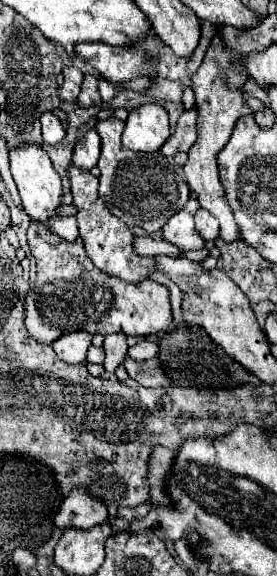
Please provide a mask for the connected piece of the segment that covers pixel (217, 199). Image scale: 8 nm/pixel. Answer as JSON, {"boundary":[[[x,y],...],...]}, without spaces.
{"boundary":[[[215,35],[211,47],[205,53],[201,67],[193,75],[193,91],[195,91],[197,111],[199,111],[199,119],[197,119],[199,137],[197,137],[197,143],[189,149],[189,159],[183,165],[183,171],[185,171],[189,187],[197,193],[199,205],[203,209],[207,209],[213,217],[219,219],[219,223],[221,223],[219,235],[221,235],[221,239],[227,239],[227,241],[239,239],[239,229],[233,221],[231,207],[227,207],[225,191],[223,191],[223,187],[219,183],[219,175],[217,175],[215,157],[225,147],[235,121],[241,115],[251,115],[251,109],[247,107],[247,103],[243,103],[243,93],[241,93],[241,87],[245,85],[247,79],[249,79],[249,75],[245,73],[245,67],[243,67],[243,55],[233,53],[233,51],[223,51],[221,39]]]}

